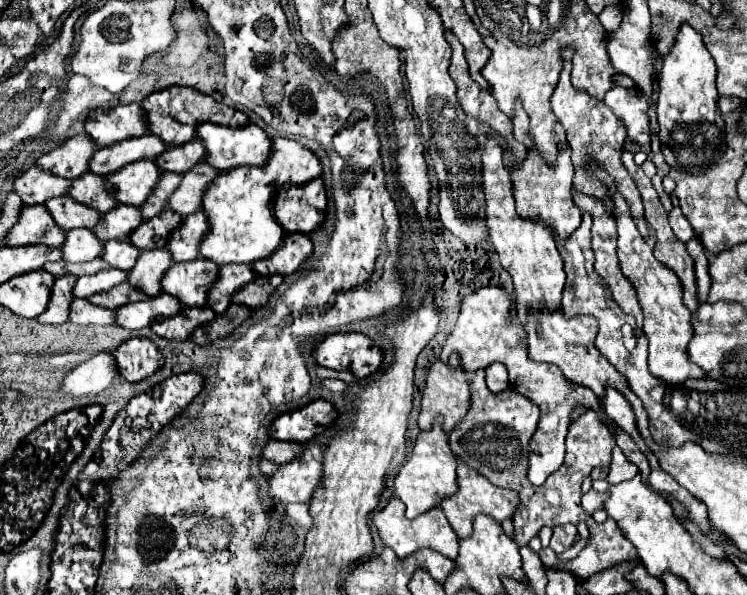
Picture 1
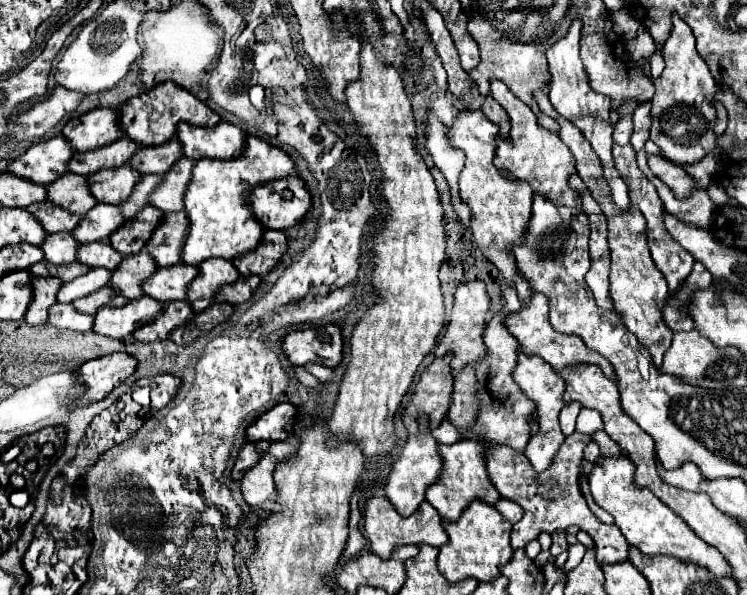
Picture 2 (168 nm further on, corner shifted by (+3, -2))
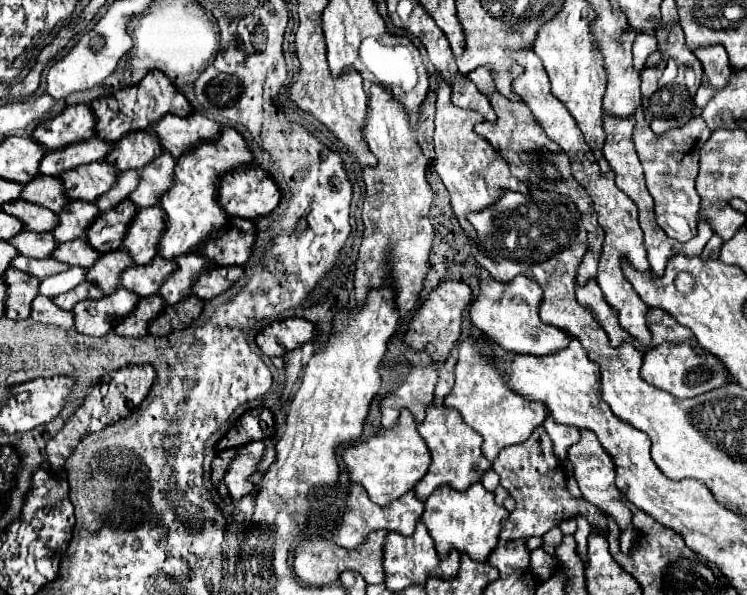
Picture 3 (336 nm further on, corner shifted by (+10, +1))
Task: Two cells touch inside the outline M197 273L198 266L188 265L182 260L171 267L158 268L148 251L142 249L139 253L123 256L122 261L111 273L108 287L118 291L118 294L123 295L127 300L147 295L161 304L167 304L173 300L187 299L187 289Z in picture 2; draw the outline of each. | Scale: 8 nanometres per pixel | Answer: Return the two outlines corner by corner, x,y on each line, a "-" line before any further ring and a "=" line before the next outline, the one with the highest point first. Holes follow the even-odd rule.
148,251
123,256
122,261
111,273
108,287
118,291
127,300
138,299
143,294
141,285
156,271
157,265
=
182,260
171,267
157,268
141,285
143,294
161,304
186,300
187,289
197,273
198,266
188,265

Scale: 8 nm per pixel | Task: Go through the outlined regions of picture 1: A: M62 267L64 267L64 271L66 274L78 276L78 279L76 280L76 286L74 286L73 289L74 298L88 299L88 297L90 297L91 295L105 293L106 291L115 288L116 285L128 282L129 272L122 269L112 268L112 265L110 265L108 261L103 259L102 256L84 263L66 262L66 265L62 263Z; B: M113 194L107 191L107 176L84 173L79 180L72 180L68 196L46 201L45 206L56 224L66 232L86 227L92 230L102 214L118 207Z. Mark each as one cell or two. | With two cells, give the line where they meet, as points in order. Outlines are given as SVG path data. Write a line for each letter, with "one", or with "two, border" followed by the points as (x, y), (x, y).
A: two, border (111, 268), (104, 268), (101, 271), (81, 275), (78, 278)
B: two, border (68, 196), (95, 208), (101, 214)

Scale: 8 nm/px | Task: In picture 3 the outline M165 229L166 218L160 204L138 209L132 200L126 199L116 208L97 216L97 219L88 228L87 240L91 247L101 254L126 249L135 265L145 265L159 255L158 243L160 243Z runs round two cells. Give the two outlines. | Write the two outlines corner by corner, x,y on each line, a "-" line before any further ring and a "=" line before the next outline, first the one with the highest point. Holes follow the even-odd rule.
126,199
109,212
100,213
88,228
87,240
91,247
101,254
123,249
123,240
137,212
136,204
=
160,204
138,209
123,240
123,249
128,251
135,265
149,264
159,255
158,243
165,229
165,213

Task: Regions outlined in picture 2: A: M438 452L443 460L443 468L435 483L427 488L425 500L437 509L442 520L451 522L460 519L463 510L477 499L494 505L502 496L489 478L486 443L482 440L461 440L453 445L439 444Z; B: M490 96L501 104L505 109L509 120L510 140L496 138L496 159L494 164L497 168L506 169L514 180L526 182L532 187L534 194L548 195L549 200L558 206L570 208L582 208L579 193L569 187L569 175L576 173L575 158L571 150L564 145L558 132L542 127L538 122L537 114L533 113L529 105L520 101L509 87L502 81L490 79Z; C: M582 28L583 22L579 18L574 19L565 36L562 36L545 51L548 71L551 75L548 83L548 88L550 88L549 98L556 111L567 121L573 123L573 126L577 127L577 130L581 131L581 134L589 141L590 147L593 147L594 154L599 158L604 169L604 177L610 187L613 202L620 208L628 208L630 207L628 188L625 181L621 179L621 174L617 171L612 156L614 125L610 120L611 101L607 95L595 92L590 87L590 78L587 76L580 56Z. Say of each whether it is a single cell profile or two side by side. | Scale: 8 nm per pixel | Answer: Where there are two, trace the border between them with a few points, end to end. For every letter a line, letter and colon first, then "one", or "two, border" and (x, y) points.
A: one
B: one
C: one

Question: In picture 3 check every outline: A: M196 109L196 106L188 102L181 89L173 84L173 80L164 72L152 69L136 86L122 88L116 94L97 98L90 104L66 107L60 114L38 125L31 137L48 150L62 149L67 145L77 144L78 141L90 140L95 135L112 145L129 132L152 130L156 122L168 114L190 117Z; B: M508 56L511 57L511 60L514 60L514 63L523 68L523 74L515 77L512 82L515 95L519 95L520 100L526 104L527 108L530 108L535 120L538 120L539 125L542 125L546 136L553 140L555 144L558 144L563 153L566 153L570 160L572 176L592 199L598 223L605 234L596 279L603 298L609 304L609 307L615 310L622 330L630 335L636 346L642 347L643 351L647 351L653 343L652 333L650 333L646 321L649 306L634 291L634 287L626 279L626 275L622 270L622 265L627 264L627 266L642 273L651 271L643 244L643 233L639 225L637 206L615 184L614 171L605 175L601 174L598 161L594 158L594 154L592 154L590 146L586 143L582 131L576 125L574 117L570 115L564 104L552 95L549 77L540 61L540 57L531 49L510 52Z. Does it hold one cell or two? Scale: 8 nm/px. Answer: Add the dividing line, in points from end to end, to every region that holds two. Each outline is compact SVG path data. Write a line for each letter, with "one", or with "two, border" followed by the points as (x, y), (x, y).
A: two, border (89, 104), (95, 118), (95, 134)
B: one

